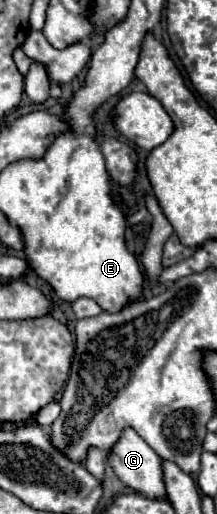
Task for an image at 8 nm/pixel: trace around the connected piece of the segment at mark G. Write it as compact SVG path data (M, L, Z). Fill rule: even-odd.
M125 428L115 446L107 452L107 462L119 480L147 498L165 498L161 458L133 430Z

